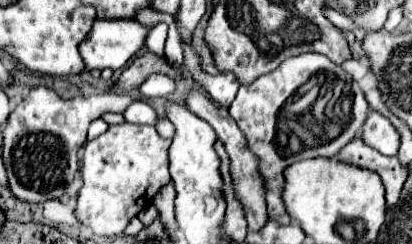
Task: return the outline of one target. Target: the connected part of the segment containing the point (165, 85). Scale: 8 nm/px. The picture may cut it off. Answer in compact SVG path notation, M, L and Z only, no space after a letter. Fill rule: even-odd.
M151 75L137 91L145 97L167 97L175 91L175 81L167 75Z

